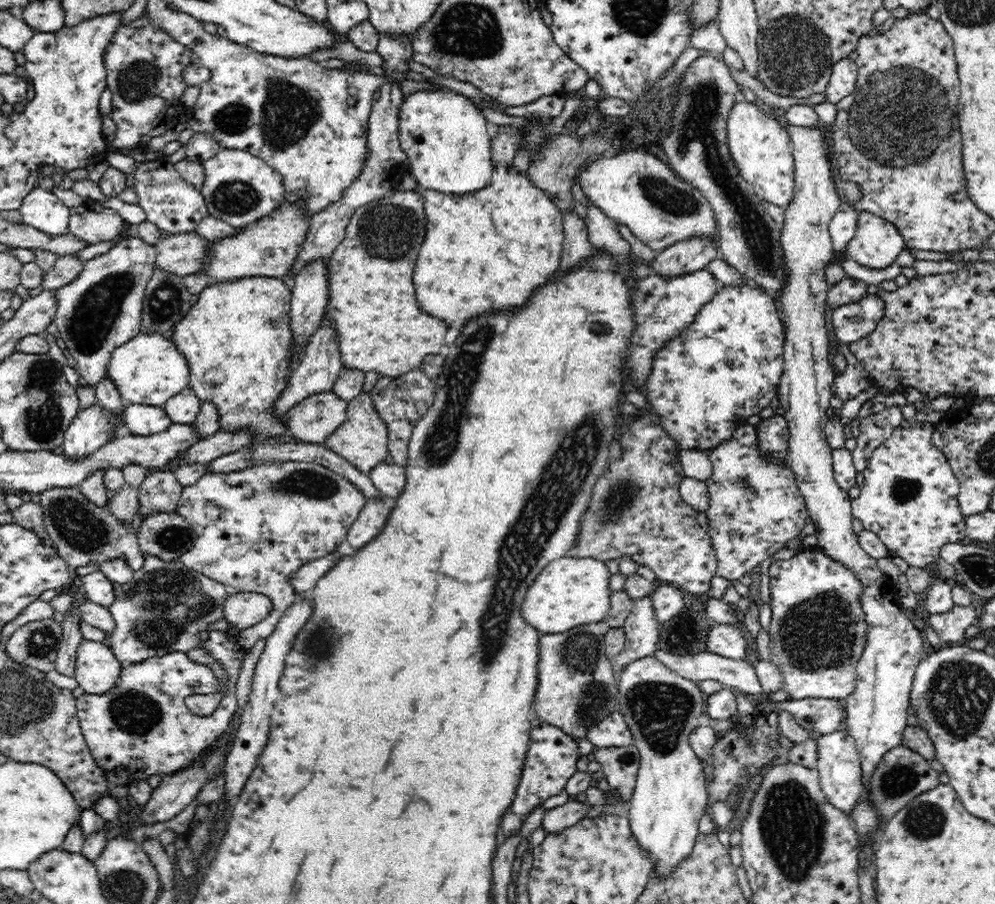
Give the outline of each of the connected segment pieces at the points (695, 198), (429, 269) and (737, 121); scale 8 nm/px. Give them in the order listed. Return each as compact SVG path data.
M623 149L614 153L610 150L592 157L577 168L573 182L575 189L583 192L591 204L602 210L612 222L626 226L634 237L652 251L662 252L668 246L696 236L712 239L713 242L718 240L717 221L706 197L695 186L684 182L674 170L650 152Z
M496 166L488 186L484 186L482 190L476 190L470 194L446 194L437 190L422 191L424 197L425 215L426 215L426 236L420 248L420 256L416 260L414 266L414 288L416 288L416 298L418 304L422 306L422 310L426 310L426 314L446 322L450 328L462 328L468 320L478 318L482 314L490 314L490 312L504 312L504 310L518 310L522 306L526 306L526 302L530 300L532 292L538 290L540 286L544 286L546 282L550 282L557 274L563 252L563 213L558 210L558 207L553 203L546 192L536 188L528 180L527 173L522 174L514 170L512 166Z
M742 101L736 103L729 112L727 120L727 145L739 173L760 197L785 209L794 196L793 149L787 129L776 119L769 118L756 103Z

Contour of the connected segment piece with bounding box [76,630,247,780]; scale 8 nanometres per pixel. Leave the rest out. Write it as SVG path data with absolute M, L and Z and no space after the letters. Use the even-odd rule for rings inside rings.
M210 630L209 638L198 642L198 648L205 648L215 660L222 664L228 676L225 684L218 681L212 669L192 661L186 652L174 652L161 657L152 657L140 663L125 664L112 690L104 694L84 693L76 699L77 718L96 765L106 769L106 772L118 767L125 768L134 775L134 780L148 780L152 775L159 773L164 778L164 776L176 774L178 769L194 761L199 761L204 754L216 748L220 737L231 728L230 722L236 713L236 682L238 682L238 674L240 674L247 649L242 647L234 636L228 635L227 631L218 630ZM220 688L224 689L225 696L211 716L198 716L186 706L187 696L214 694Z

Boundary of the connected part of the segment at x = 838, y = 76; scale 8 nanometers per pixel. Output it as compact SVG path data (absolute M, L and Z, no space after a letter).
M848 57L838 60L832 67L827 87L823 92L825 100L838 104L842 100L852 97L858 73L858 65L853 60Z

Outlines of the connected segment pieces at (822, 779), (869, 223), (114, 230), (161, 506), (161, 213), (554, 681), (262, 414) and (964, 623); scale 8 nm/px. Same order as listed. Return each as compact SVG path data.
M837 731L820 736L817 740L817 750L816 769L819 774L819 786L822 793L831 805L848 815L854 810L854 806L858 804L860 797L863 796L864 788L861 759L856 742L846 731Z
M862 211L857 216L856 234L847 248L846 256L859 265L884 269L894 264L906 247L896 226L882 217Z
M84 200L81 205L69 209L69 234L88 245L108 242L121 234L125 220L100 202Z
M154 470L141 484L138 500L144 517L177 511L183 486L175 472Z
M164 157L140 163L134 172L134 182L133 190L137 194L138 204L146 213L147 221L170 235L196 230L202 219L209 215L202 193L186 182L175 169L175 164Z
M605 621L582 625L558 634L540 634L538 641L538 686L533 709L537 718L560 728L572 738L588 738L588 730L614 714L617 708L618 687L611 659L605 655L603 643L609 626Z
M254 276L210 283L193 298L190 311L173 328L174 345L188 361L190 388L202 402L210 401L216 405L222 431L252 431L252 442L248 447L268 444L275 436L289 434L285 425L287 412L283 416L275 416L273 402L285 389L294 367L291 362L293 331L289 327L291 296L291 285L276 277Z
M954 605L950 612L944 614L930 614L926 620L926 626L932 628L938 634L941 645L943 643L958 642L965 637L964 632L968 626L976 624L978 612L969 606Z

